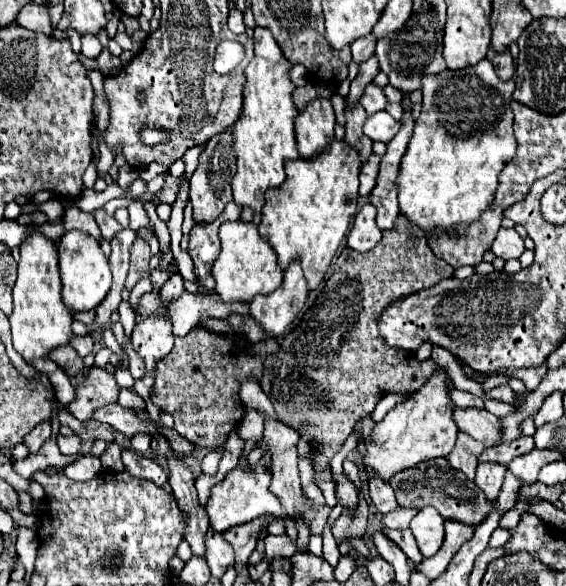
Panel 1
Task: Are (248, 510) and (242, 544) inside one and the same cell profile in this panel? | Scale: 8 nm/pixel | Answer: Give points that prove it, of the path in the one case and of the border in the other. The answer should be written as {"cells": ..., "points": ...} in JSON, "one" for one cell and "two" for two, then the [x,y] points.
{"cells":"two","points":[[223,533],[225,530],[239,524],[246,524],[251,522],[251,520],[255,520],[255,518],[260,518],[267,514],[278,518]]}

